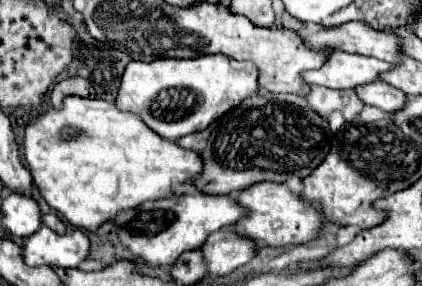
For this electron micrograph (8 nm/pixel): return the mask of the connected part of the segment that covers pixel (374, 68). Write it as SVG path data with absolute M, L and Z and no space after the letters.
M335 50L323 68L319 70L309 70L303 74L305 82L309 84L321 84L327 88L355 88L361 84L369 84L379 80L379 76L387 70L391 70L393 64L377 60L377 58L367 58L359 54L347 54L341 50Z

